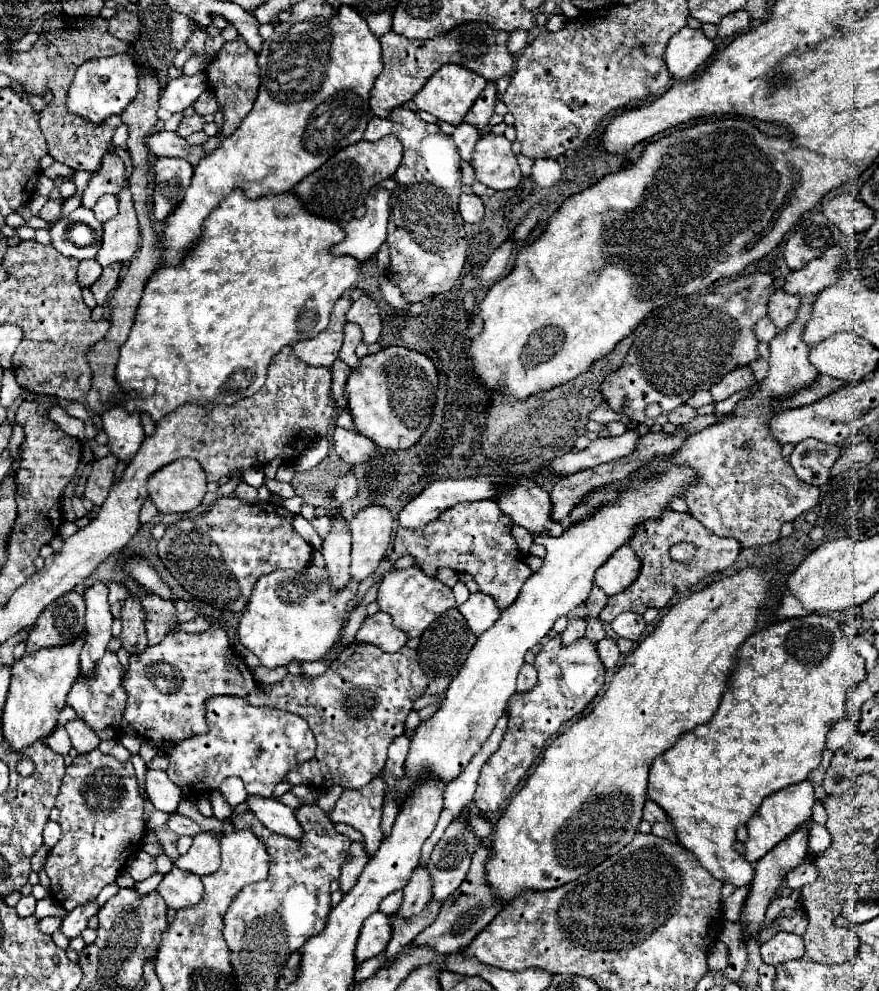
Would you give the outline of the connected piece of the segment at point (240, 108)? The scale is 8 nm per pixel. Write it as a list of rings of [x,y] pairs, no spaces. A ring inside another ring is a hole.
[[[240,37],[232,43],[224,43],[220,53],[212,59],[206,75],[208,75],[210,91],[214,93],[214,97],[222,105],[222,113],[224,113],[224,123],[220,127],[220,133],[224,137],[228,137],[236,131],[240,121],[250,113],[250,109],[254,105],[254,99],[258,95],[260,71],[258,71],[258,65],[256,65],[256,53],[250,51],[246,47],[246,41],[240,39]]]

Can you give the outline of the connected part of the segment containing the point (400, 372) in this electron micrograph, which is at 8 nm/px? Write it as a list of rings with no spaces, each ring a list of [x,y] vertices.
[[[384,347],[378,353],[366,355],[360,359],[360,365],[352,369],[344,387],[354,429],[378,447],[412,447],[432,419],[436,385],[438,375],[434,363],[422,353],[404,347]]]

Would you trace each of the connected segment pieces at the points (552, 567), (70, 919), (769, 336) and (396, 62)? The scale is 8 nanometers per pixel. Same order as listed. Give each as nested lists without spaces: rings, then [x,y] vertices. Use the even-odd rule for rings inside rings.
[[[684,465],[642,479],[636,477],[622,489],[622,495],[616,501],[610,501],[606,507],[576,521],[560,537],[533,537],[535,543],[546,547],[542,567],[526,579],[518,599],[502,611],[500,619],[478,637],[464,667],[450,683],[442,707],[412,735],[410,753],[406,757],[406,775],[402,783],[396,785],[398,803],[402,803],[420,777],[436,775],[446,783],[466,769],[506,711],[508,699],[516,693],[516,677],[524,665],[526,651],[548,635],[558,617],[568,615],[572,609],[586,603],[596,569],[604,565],[618,547],[630,541],[636,527],[650,519],[660,519],[662,511],[670,509],[670,501],[674,497],[684,497],[694,483],[696,477],[692,467]]]
[[[94,899],[94,901],[88,901],[88,903],[76,907],[74,911],[70,911],[70,913],[64,917],[60,931],[62,931],[68,939],[74,939],[74,937],[78,937],[78,935],[86,929],[88,919],[90,919],[92,915],[96,915],[96,913],[98,913],[98,903],[96,903],[96,899]]]
[[[768,317],[760,319],[760,323],[756,323],[756,337],[758,337],[758,341],[768,343],[768,341],[774,339],[774,335],[776,335],[776,325]]]
[[[464,23],[442,37],[434,37],[426,41],[404,39],[402,35],[388,31],[386,35],[380,37],[384,71],[378,75],[370,91],[372,111],[378,117],[388,117],[392,109],[410,101],[424,87],[424,83],[446,63],[462,65],[464,69],[474,71],[488,81],[496,81],[502,75],[508,75],[512,71],[514,57],[508,53],[506,41],[508,41],[508,33],[490,29],[486,23]]]

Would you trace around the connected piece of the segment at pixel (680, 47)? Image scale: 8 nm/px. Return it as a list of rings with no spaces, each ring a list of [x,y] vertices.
[[[682,27],[666,47],[666,65],[672,77],[690,77],[714,51],[714,43],[702,33],[702,29]]]

